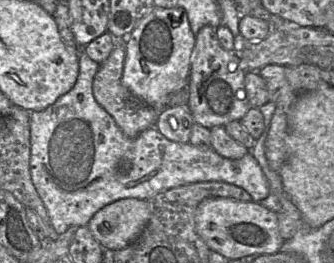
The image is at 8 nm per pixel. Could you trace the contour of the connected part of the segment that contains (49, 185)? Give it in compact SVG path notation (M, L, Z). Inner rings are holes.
M79 50L79 73L74 87L43 111L30 112L30 174L35 189L43 201L49 219L58 234L70 227L87 226L92 216L104 206L124 198L149 200L166 190L205 181L221 181L243 188L254 202L270 194L268 179L250 150L242 158L224 158L214 149L202 150L190 142L167 139L151 127L134 138L127 137L93 96L93 80L99 64ZM125 164L125 171L121 166Z

